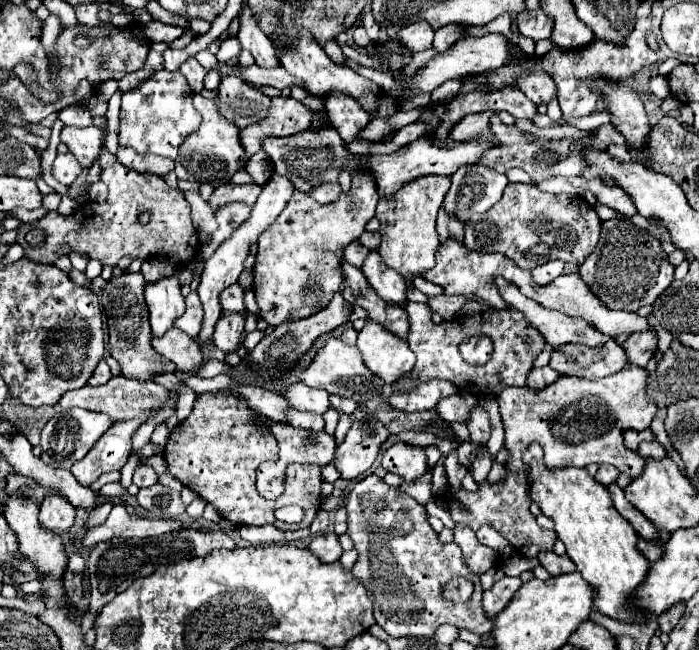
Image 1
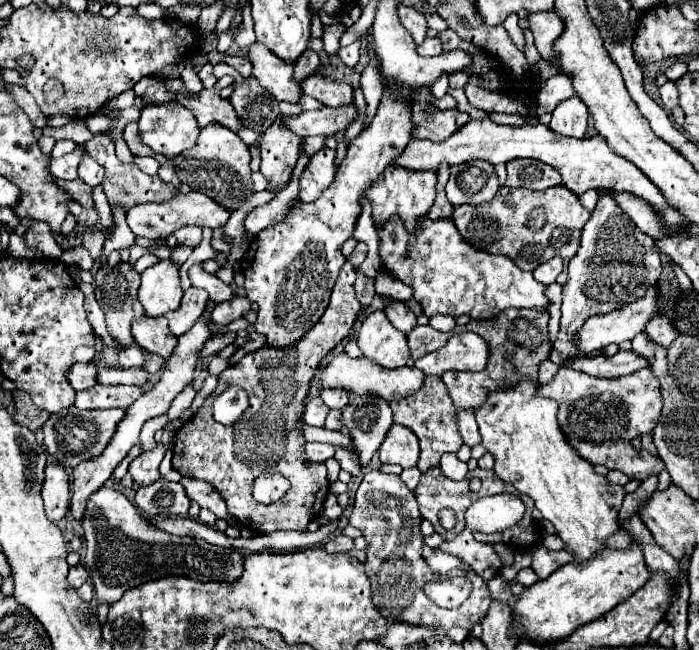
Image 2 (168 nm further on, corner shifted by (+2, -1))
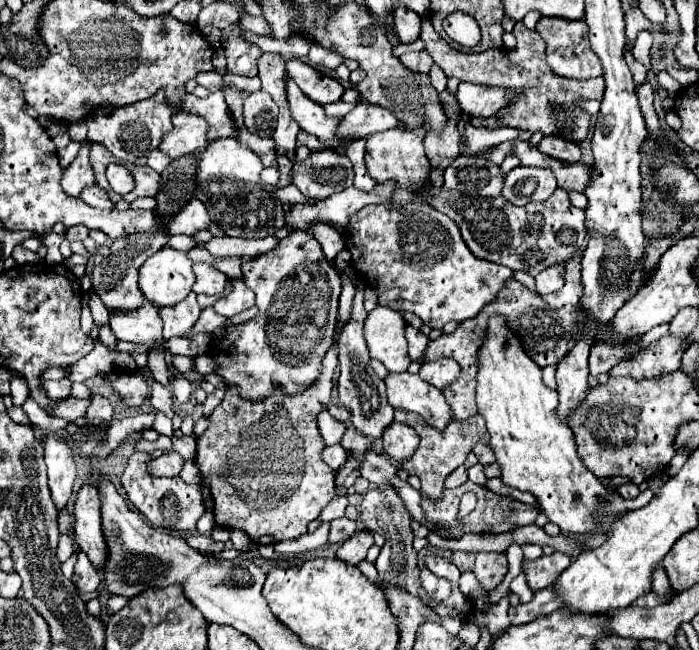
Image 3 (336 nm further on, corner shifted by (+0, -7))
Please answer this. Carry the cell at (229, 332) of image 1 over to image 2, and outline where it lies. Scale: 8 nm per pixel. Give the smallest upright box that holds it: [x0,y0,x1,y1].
[211,297,251,329]

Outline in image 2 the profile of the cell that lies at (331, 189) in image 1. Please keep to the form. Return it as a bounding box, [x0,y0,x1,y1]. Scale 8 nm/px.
[299,147,337,203]

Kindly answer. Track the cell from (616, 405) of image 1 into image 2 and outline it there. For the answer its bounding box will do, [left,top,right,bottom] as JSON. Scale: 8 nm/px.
[539,367,665,481]

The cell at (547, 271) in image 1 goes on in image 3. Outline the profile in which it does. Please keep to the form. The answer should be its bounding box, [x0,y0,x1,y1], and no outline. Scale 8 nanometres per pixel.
[535,265,565,293]

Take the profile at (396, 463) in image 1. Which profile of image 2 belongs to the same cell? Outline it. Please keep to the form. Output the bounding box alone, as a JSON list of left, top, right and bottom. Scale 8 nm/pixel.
[379,425,419,469]

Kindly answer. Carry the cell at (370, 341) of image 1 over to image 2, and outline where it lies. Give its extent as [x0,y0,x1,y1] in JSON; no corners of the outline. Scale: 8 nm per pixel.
[357,311,409,367]

